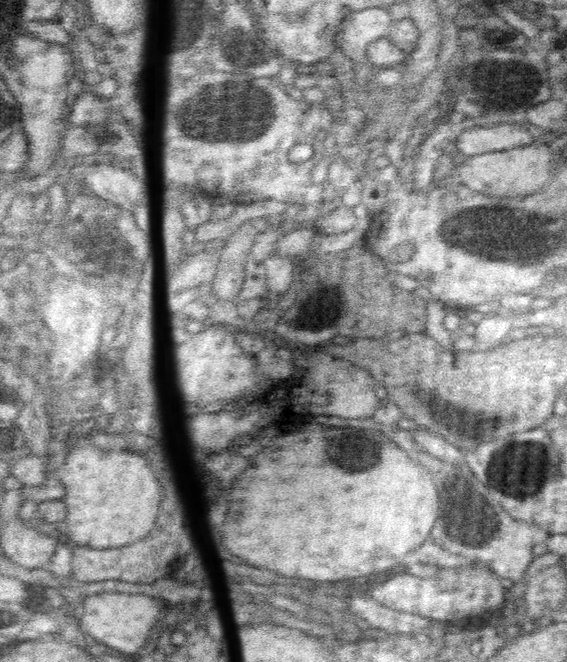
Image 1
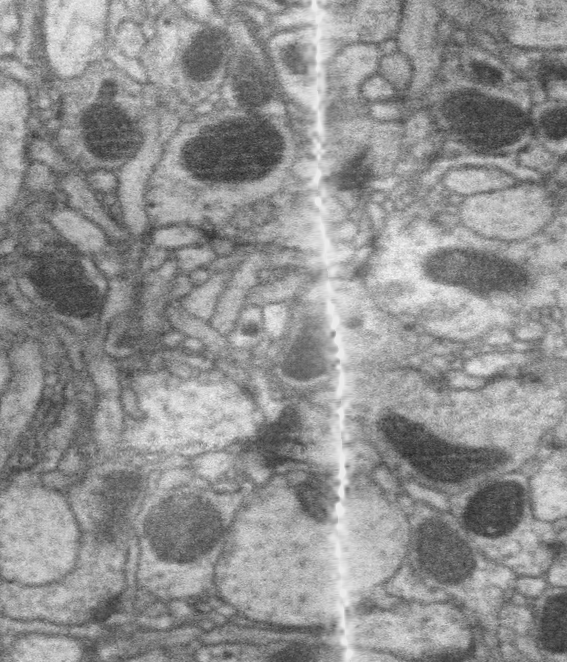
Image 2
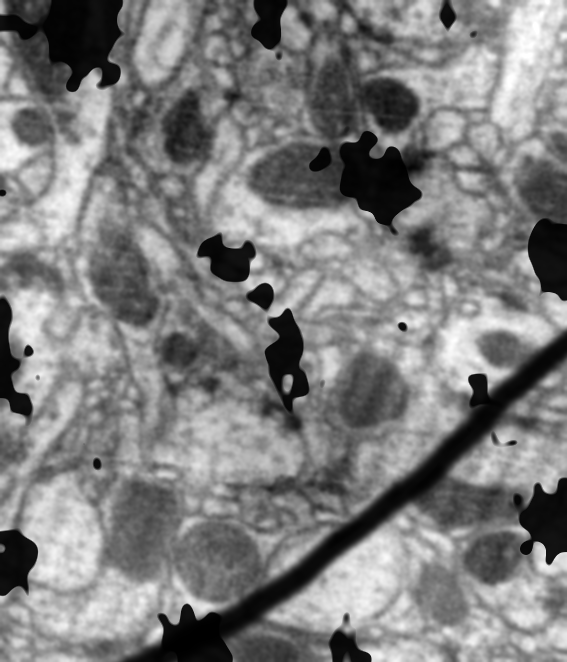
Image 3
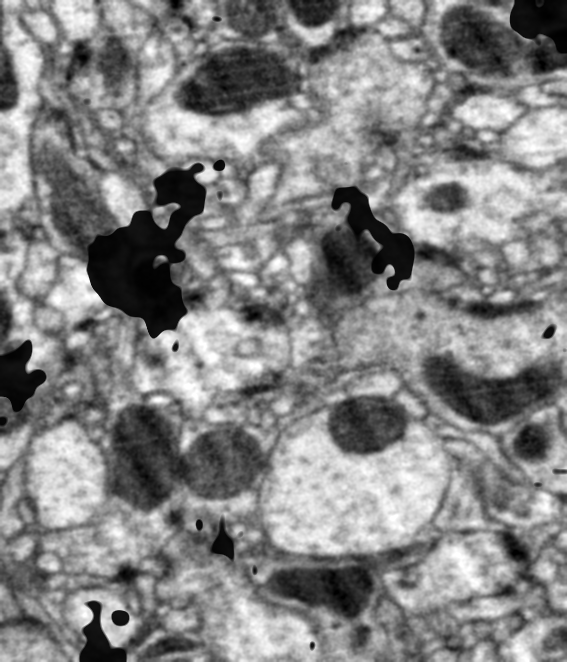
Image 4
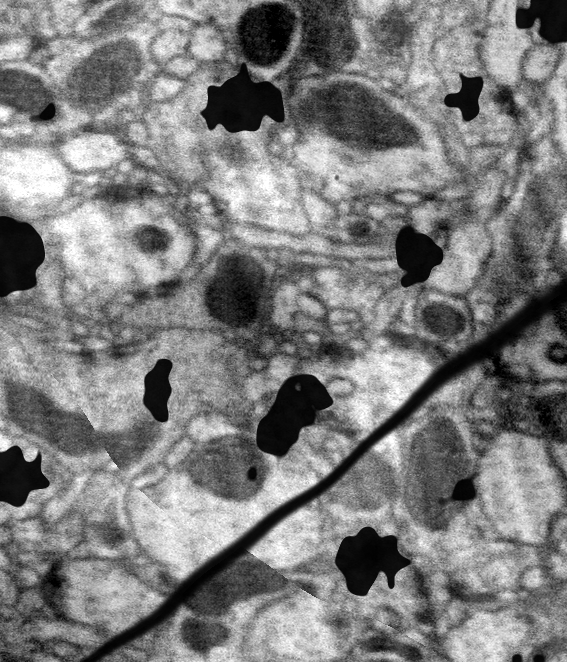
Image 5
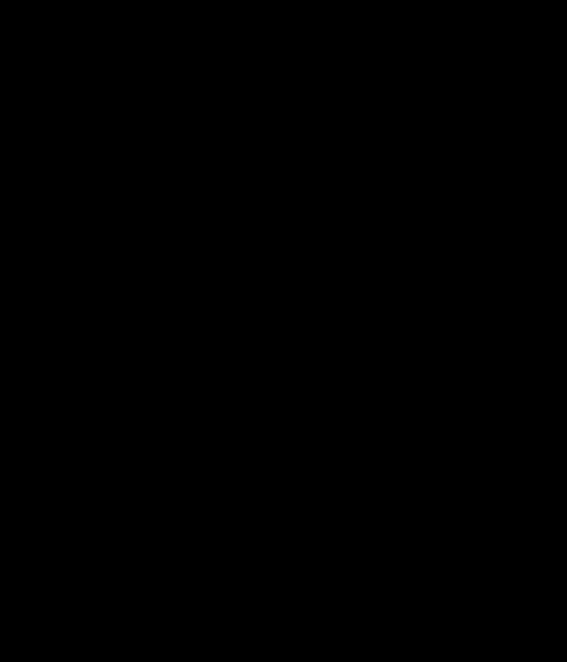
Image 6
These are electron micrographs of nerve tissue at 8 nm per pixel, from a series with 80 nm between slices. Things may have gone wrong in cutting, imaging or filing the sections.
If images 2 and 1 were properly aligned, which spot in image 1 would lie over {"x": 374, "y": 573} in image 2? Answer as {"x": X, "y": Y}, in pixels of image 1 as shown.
{"x": 404, "y": 537}

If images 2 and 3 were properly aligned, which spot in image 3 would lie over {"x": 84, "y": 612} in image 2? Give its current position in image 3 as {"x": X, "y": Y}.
{"x": 111, "y": 636}

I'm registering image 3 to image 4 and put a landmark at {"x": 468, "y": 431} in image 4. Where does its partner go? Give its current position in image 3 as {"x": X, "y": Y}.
{"x": 427, "y": 532}

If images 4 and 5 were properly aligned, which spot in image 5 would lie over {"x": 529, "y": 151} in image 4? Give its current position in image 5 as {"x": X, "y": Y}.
{"x": 53, "y": 193}

